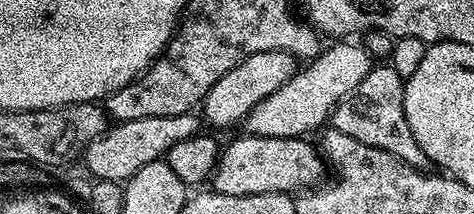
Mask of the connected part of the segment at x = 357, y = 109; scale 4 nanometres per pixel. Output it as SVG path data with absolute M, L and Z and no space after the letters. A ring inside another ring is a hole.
M390 64L376 65L355 91L335 107L329 126L345 132L345 136L353 136L353 140L361 140L361 144L369 144L369 148L381 148L381 152L389 152L389 156L397 156L397 160L405 164L427 170L432 165L429 156L421 152L421 144L417 144L409 120L405 120L404 85L405 79Z

